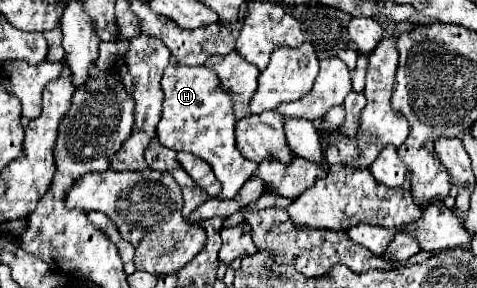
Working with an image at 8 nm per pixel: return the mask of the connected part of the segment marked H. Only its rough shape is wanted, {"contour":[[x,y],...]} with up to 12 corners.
{"contour":[[167,66],[157,138],[210,163],[229,200],[239,154],[231,98],[205,66]]}

